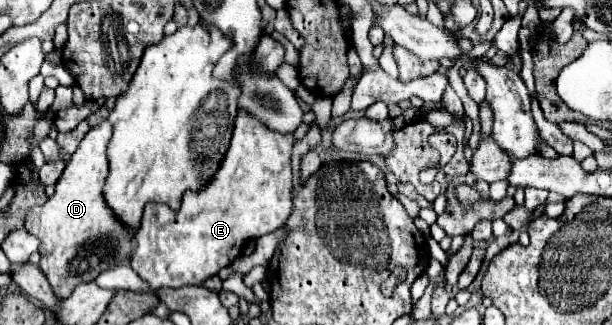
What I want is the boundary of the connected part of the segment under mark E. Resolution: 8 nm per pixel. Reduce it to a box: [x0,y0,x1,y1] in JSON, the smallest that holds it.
[130,112,294,290]

